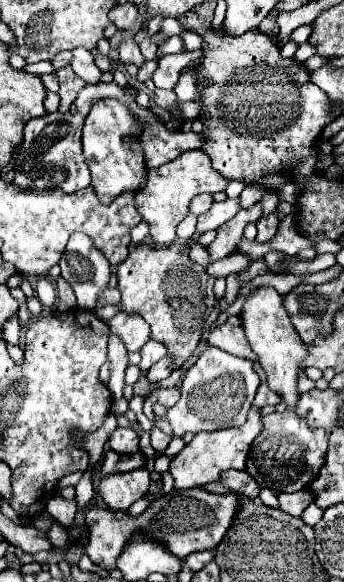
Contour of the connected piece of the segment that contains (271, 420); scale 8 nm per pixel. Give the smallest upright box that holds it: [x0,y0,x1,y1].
[245,409,327,493]

